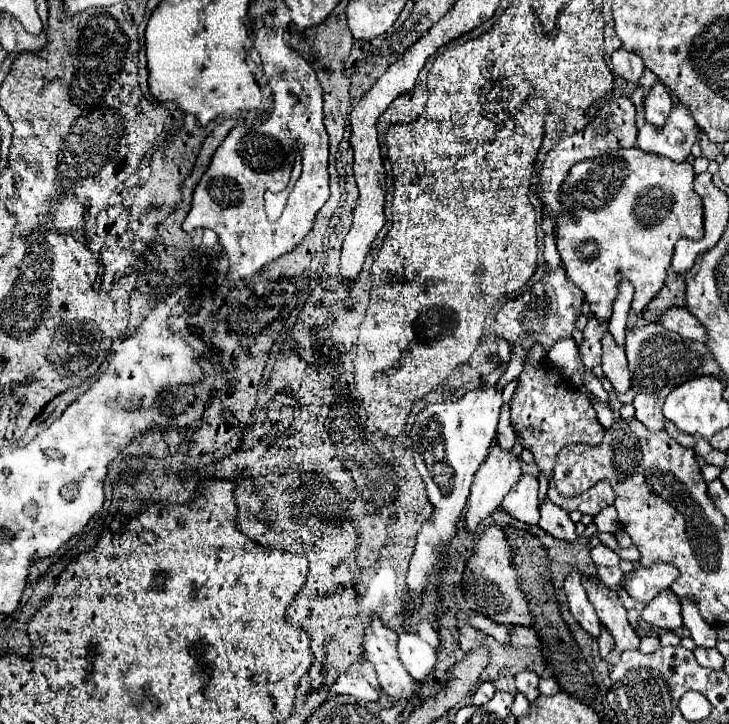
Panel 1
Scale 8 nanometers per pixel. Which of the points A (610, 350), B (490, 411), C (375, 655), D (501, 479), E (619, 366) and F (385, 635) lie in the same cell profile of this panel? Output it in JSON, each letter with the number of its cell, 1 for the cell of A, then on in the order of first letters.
{"A":1,"B":2,"C":3,"D":4,"E":1,"F":3}

